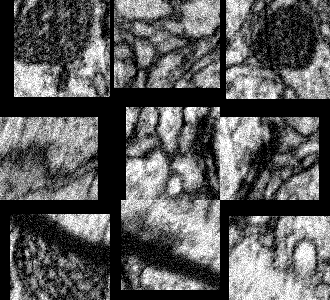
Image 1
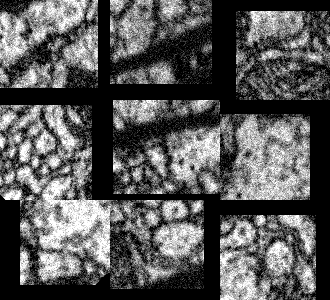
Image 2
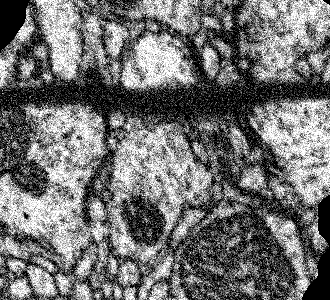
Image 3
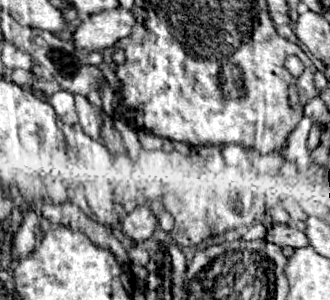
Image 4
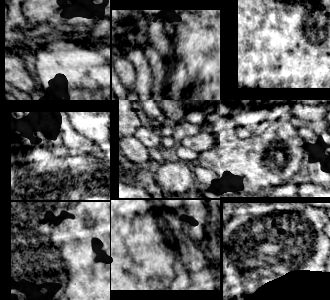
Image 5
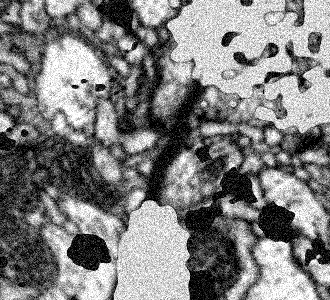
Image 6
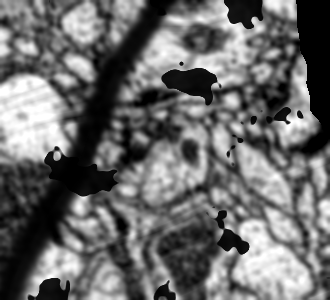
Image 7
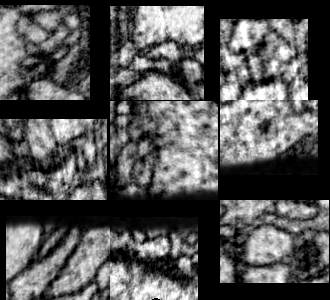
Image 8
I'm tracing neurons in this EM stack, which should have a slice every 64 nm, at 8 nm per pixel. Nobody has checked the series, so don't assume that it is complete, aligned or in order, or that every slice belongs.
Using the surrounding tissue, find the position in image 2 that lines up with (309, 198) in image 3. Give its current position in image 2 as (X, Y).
(48, 243)

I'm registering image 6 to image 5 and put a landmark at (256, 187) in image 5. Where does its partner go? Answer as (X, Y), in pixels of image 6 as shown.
(188, 200)

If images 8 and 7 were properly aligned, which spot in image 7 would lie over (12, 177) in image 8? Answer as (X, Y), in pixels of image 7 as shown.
(128, 263)

